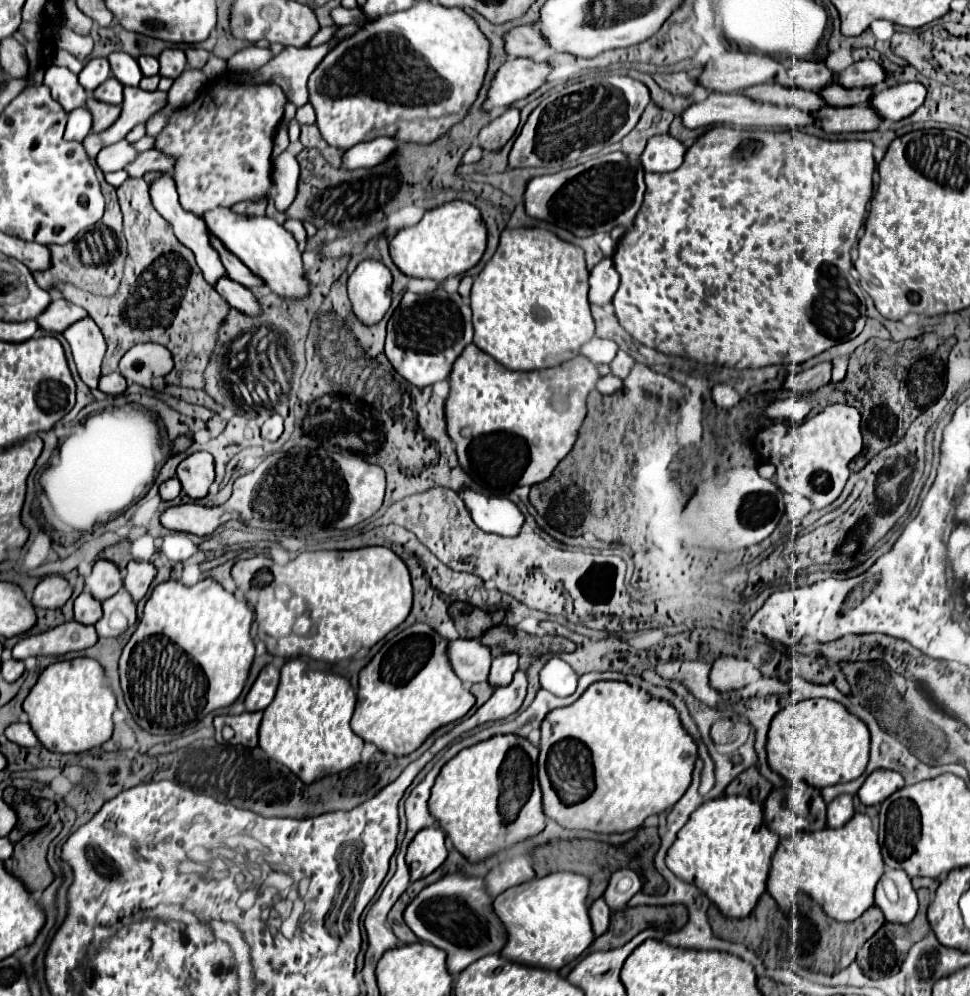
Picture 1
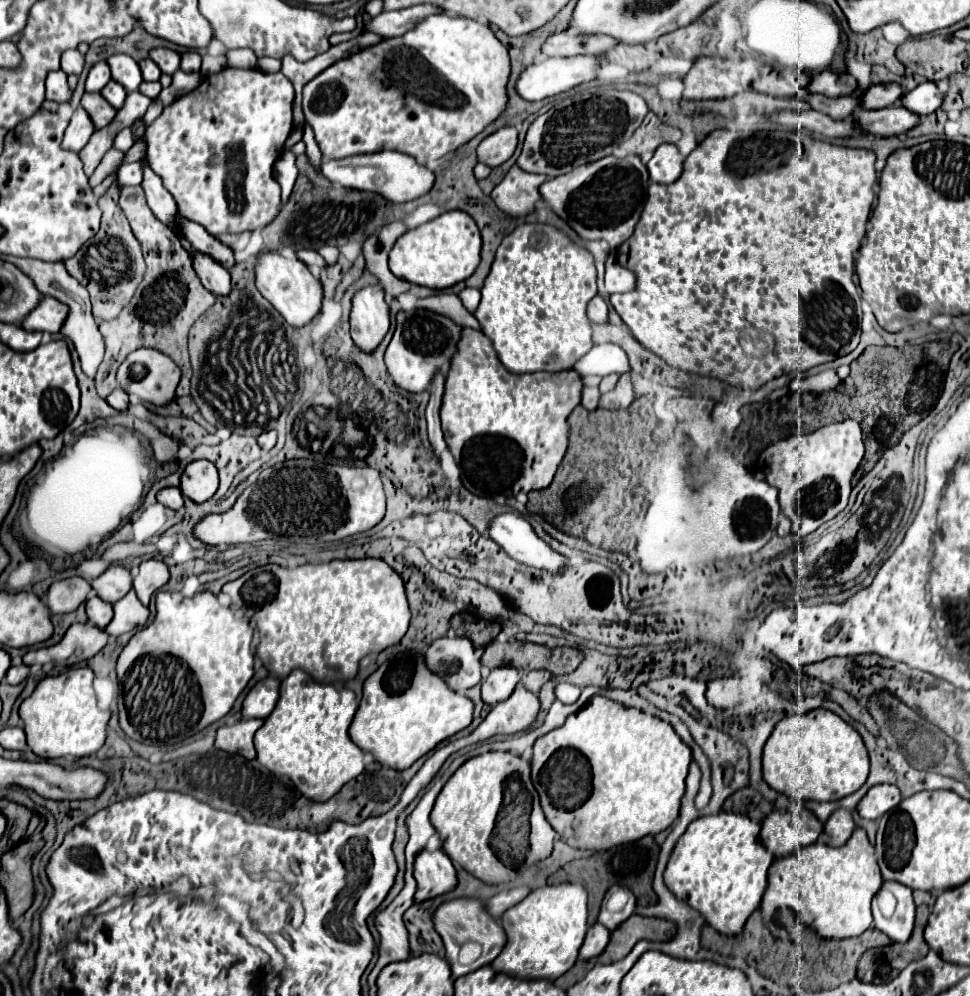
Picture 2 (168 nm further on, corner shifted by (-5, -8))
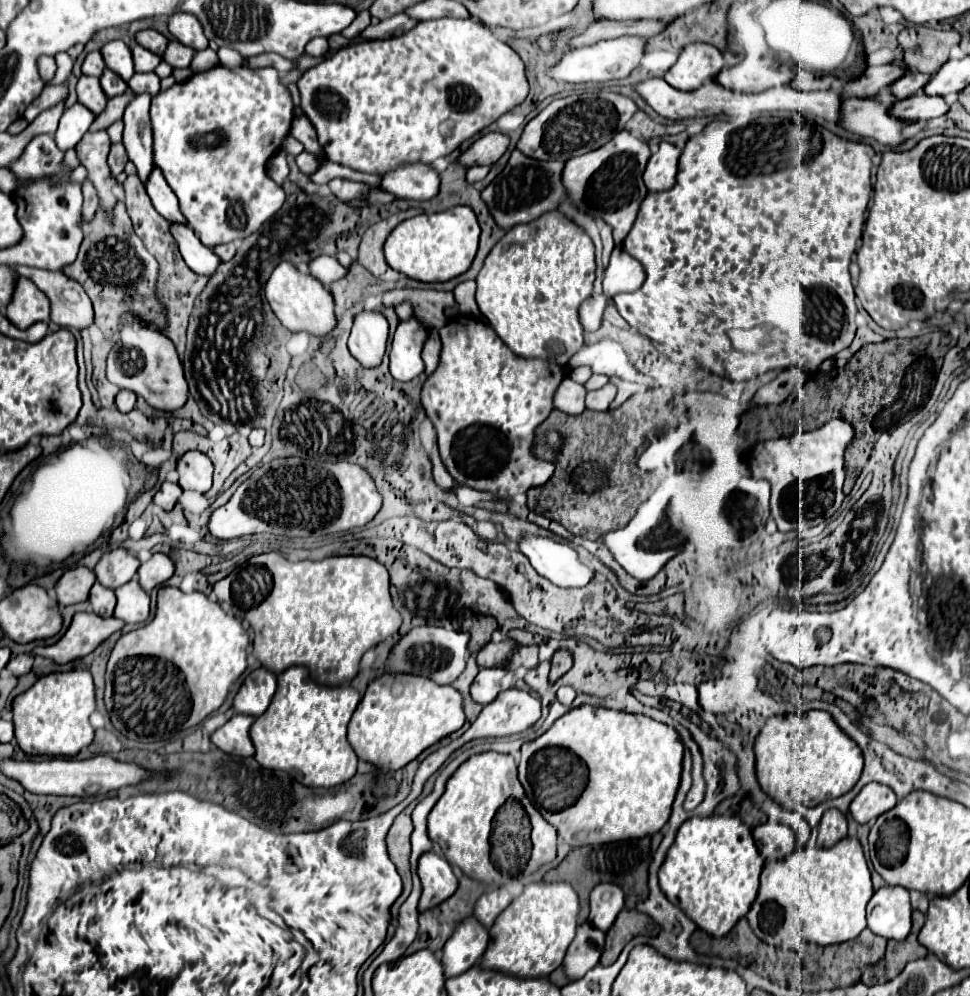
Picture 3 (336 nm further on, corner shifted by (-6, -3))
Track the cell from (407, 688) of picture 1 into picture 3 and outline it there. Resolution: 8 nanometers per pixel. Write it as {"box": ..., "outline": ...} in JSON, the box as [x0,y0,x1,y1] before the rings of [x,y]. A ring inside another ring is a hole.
{"box":[347,673,463,769],"outline":[[[385,673],[369,683],[365,699],[349,721],[347,739],[359,759],[383,769],[401,769],[421,751],[461,729],[463,723],[463,701],[453,687],[437,685],[427,677]]]}

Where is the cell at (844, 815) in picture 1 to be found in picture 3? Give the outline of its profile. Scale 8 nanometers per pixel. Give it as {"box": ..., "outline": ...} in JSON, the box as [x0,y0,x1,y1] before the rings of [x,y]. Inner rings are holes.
{"box":[817,809,847,847],"outline":[[[837,809],[825,811],[823,819],[819,823],[817,845],[819,847],[833,847],[843,837],[847,837],[847,819],[845,819],[845,815]]]}

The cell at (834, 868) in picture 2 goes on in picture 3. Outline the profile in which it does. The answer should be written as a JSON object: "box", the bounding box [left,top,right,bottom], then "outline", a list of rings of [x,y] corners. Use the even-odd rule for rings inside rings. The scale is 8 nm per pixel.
{"box":[745,837,873,947],"outline":[[[845,837],[829,849],[795,849],[781,861],[765,863],[757,899],[745,917],[753,933],[767,945],[771,945],[771,937],[774,937],[776,946],[780,947],[778,930],[781,925],[799,927],[801,939],[807,943],[835,945],[855,939],[865,929],[865,907],[871,895],[873,885],[863,847],[857,839]]]}

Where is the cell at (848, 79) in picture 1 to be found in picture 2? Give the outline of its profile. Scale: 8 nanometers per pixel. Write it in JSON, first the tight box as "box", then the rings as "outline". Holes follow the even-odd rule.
{"box":[808,70,858,98],"outline":[[[824,70],[822,74],[812,76],[808,92],[818,92],[828,98],[836,98],[836,96],[850,96],[850,92],[856,92],[856,88],[858,80],[852,74],[836,74]]]}

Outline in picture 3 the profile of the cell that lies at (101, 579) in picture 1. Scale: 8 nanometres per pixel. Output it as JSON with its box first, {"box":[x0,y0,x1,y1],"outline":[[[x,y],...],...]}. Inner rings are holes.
{"box":[95,547,139,589],"outline":[[[115,547],[99,559],[95,567],[95,575],[101,585],[109,589],[117,589],[127,581],[131,581],[137,569],[139,569],[139,559],[131,551],[123,547]]]}

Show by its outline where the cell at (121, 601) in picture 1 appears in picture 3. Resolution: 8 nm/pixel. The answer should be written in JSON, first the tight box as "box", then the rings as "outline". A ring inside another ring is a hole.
{"box":[115,577,149,623],"outline":[[[135,577],[123,587],[115,589],[115,595],[115,617],[123,619],[125,623],[143,623],[149,617],[149,595],[141,589]]]}

